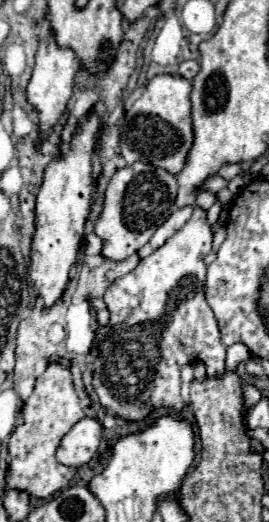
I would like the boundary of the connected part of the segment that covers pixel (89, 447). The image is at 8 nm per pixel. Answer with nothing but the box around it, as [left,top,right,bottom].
[56,418,102,468]

